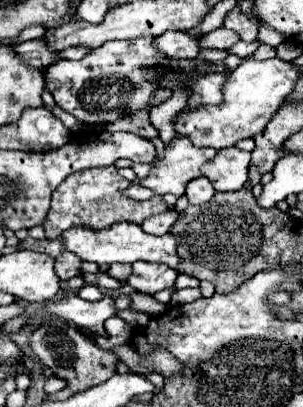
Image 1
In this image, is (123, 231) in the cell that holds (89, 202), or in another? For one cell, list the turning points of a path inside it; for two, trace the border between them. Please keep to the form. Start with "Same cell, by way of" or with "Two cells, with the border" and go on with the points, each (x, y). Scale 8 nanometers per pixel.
Two cells, with the border (46, 238), (59, 238), (66, 230), (74, 226), (107, 228), (118, 222), (131, 222), (132, 224), (140, 225)

